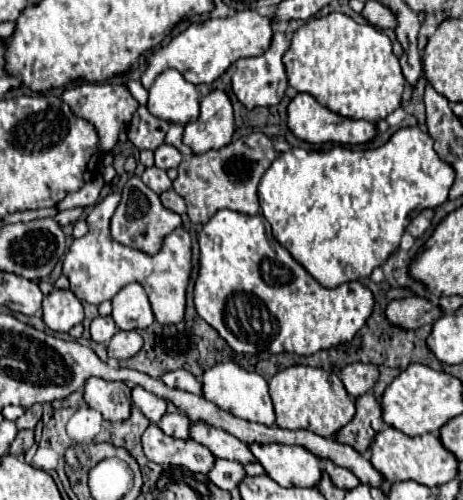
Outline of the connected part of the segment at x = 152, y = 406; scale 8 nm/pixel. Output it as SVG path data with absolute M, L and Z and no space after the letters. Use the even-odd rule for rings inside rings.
M134 386L132 390L132 400L138 406L138 410L150 420L150 422L158 422L164 414L166 414L166 400L144 390L142 386Z

